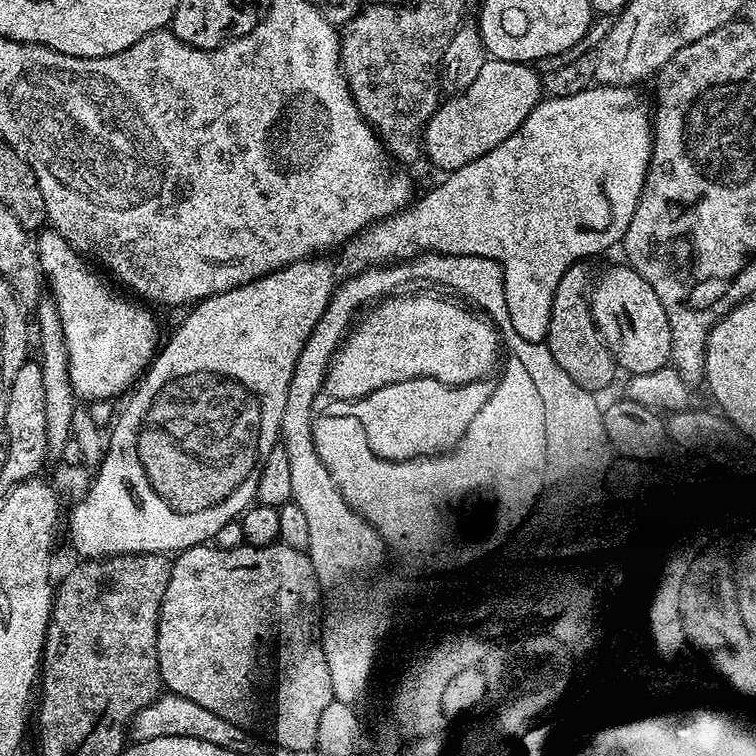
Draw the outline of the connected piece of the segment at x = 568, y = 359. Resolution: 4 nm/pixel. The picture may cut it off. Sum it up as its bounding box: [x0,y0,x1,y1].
[546,262,614,390]

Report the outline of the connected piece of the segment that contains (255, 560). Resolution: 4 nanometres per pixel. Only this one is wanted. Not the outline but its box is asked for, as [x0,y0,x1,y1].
[156,542,333,750]

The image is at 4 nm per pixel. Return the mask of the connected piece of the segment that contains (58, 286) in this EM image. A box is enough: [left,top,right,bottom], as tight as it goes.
[35,230,161,401]

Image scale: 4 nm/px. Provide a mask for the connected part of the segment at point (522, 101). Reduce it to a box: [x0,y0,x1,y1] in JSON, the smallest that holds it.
[423,59,542,173]

